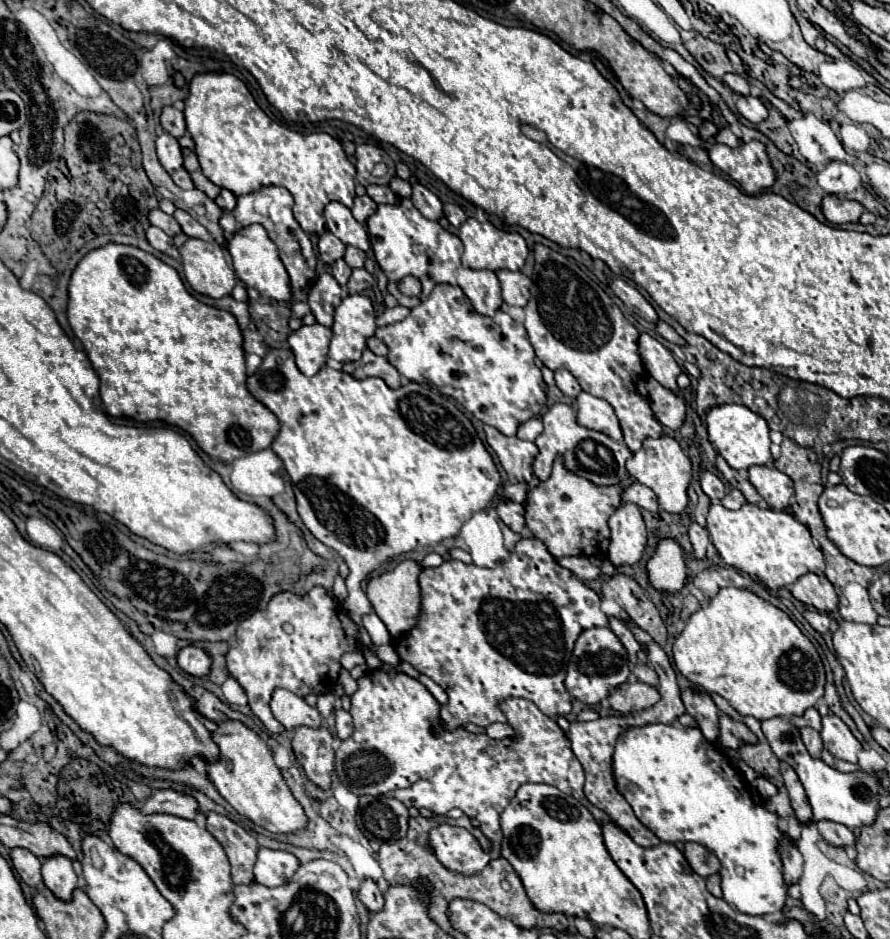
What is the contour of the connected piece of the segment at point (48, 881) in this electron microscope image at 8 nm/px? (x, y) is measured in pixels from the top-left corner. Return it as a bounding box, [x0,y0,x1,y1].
[43,857,77,901]

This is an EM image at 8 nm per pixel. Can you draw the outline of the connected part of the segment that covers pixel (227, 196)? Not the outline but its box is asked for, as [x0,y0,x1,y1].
[215,189,237,211]

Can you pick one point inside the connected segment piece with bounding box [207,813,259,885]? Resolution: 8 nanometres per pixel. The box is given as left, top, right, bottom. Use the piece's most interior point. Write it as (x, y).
(241, 848)

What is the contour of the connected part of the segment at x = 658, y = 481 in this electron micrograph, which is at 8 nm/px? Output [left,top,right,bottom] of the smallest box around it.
[627,437,693,513]

